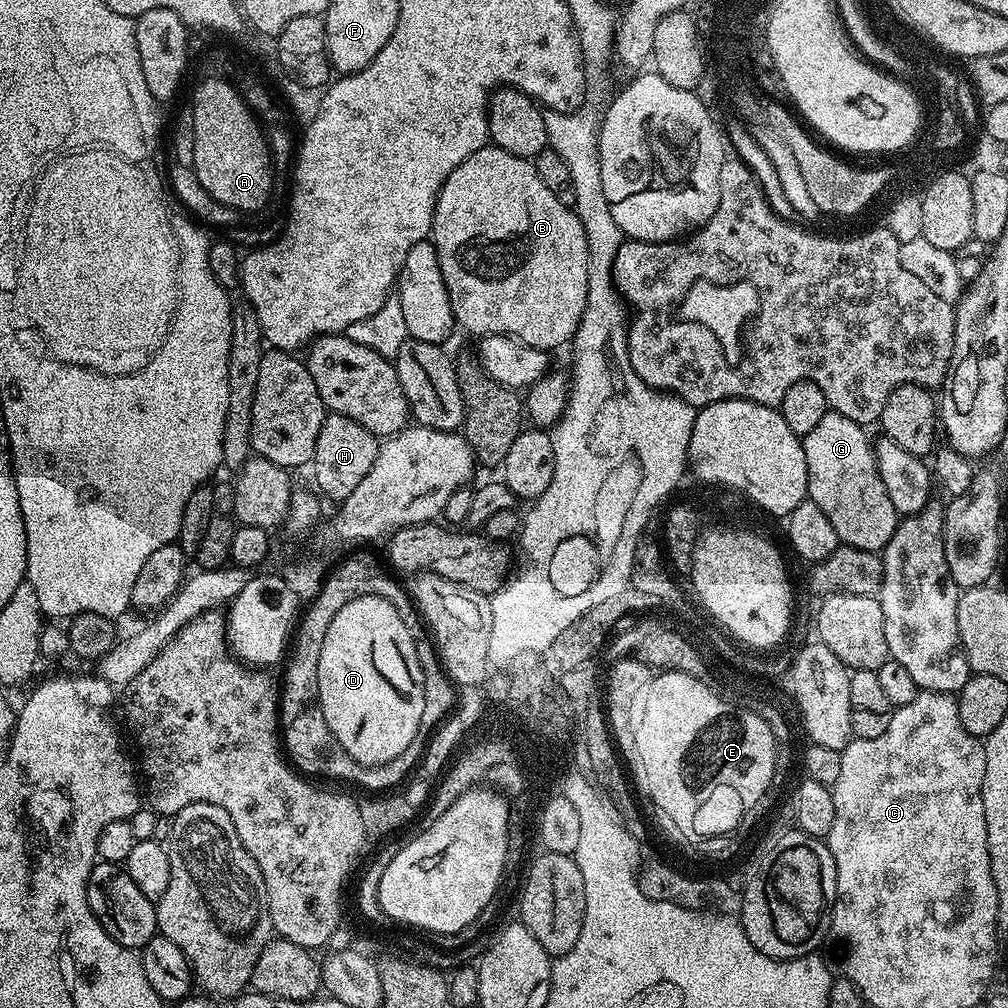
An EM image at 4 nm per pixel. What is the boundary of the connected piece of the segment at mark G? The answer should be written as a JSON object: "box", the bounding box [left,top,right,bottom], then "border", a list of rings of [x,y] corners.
{"box":[803,410,898,554],"border":[[[830,410],[822,418],[822,422],[818,422],[814,430],[810,430],[810,434],[803,436],[808,471],[807,499],[814,501],[818,510],[822,510],[826,518],[830,518],[830,526],[834,526],[834,534],[838,534],[841,545],[880,554],[894,534],[898,513],[894,502],[890,500],[890,494],[886,494],[886,486],[880,477],[873,441],[868,441],[868,436],[864,432],[867,431],[861,425]]]}

